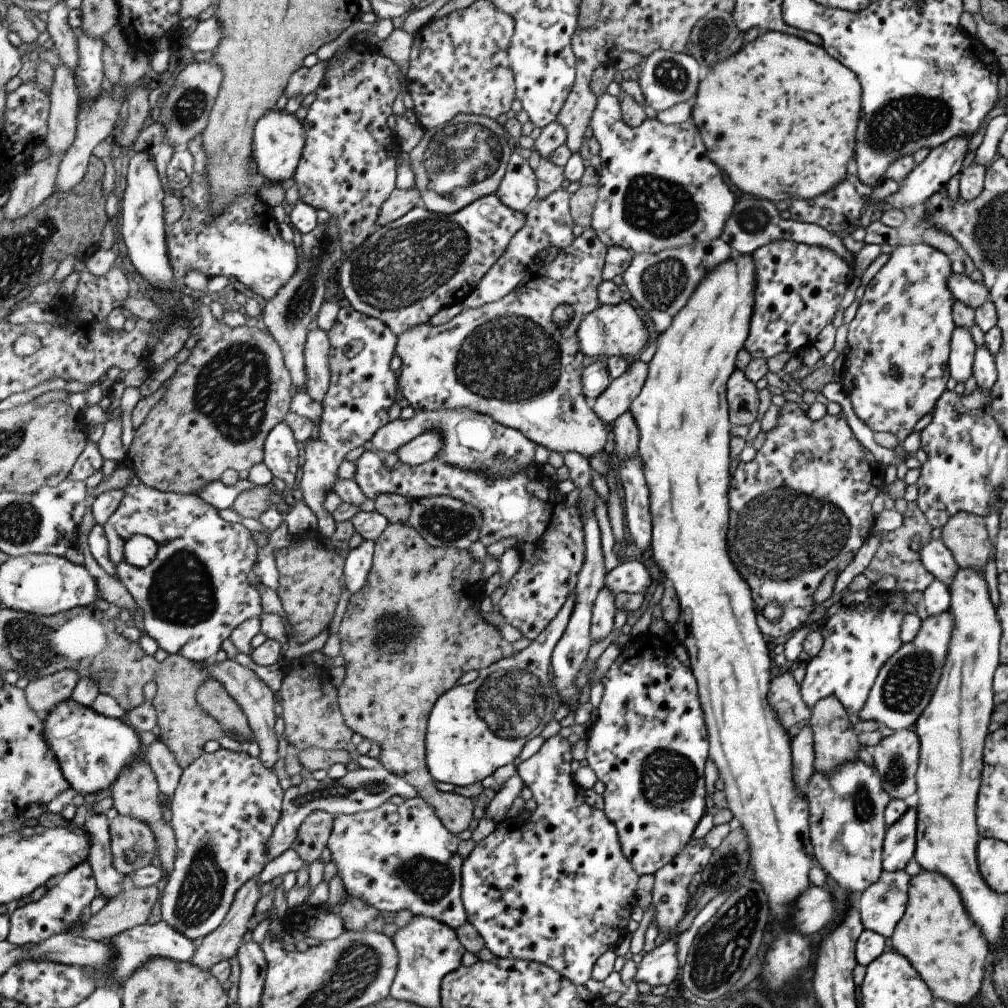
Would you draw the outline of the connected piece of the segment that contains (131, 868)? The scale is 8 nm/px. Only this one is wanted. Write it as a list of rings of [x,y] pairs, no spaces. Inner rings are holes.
[[[117,814],[110,821],[115,868],[125,877],[151,865],[159,855],[152,826],[143,819]]]

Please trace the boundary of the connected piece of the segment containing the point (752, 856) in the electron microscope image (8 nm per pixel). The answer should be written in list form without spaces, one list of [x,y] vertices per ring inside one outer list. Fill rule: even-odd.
[[[735,252],[725,262],[719,263],[719,268],[711,268],[711,272],[707,272],[707,276],[703,276],[703,282],[698,282],[695,292],[689,295],[687,304],[677,314],[673,315],[669,326],[658,334],[655,352],[648,362],[648,371],[644,385],[641,387],[639,394],[633,399],[628,411],[632,414],[638,428],[637,450],[639,456],[641,456],[641,462],[643,462],[642,471],[645,474],[645,484],[649,488],[649,510],[651,510],[649,548],[652,560],[654,564],[659,566],[659,570],[671,580],[671,584],[673,584],[673,588],[677,592],[677,598],[679,598],[679,622],[672,626],[673,638],[676,643],[683,644],[687,654],[689,654],[688,667],[691,669],[695,680],[697,680],[699,702],[707,729],[708,758],[715,763],[718,770],[718,777],[725,784],[725,788],[722,791],[727,796],[727,808],[733,812],[733,816],[741,822],[741,828],[745,830],[745,836],[747,836],[747,842],[749,842],[749,864],[753,868],[753,880],[759,882],[761,888],[763,888],[763,892],[767,894],[767,904],[769,904],[769,910],[771,910],[771,914],[775,918],[775,924],[773,924],[775,938],[773,938],[773,942],[771,942],[771,946],[769,946],[769,950],[765,954],[765,962],[763,962],[763,968],[761,968],[761,978],[763,978],[763,982],[769,988],[777,990],[783,984],[789,984],[791,978],[799,976],[799,972],[805,968],[807,958],[811,954],[807,938],[791,932],[789,928],[783,928],[785,908],[795,900],[795,896],[799,896],[809,886],[807,872],[809,872],[809,860],[811,860],[811,844],[809,844],[809,838],[807,838],[807,804],[805,804],[803,796],[793,788],[793,782],[791,782],[790,740],[788,739],[787,731],[784,730],[778,719],[773,718],[773,712],[771,712],[771,708],[765,702],[767,684],[769,684],[769,678],[771,678],[769,676],[771,662],[769,662],[767,646],[765,646],[763,636],[761,636],[761,632],[759,632],[759,628],[755,624],[755,612],[751,608],[751,592],[749,592],[747,584],[739,578],[739,574],[735,572],[735,568],[731,566],[729,556],[727,556],[727,544],[725,544],[725,532],[727,532],[727,486],[729,486],[729,478],[727,478],[727,474],[729,474],[729,450],[727,450],[727,446],[731,436],[731,424],[728,421],[728,408],[725,402],[725,382],[727,382],[729,375],[735,369],[735,356],[741,350],[748,335],[752,304],[754,303],[755,283],[755,267],[752,256],[739,255]]]

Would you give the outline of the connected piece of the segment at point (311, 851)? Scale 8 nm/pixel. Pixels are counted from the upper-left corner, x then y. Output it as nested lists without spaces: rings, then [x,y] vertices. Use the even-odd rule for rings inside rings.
[[[315,811],[300,826],[292,848],[309,865],[325,852],[325,848],[328,848],[336,816],[327,811]]]

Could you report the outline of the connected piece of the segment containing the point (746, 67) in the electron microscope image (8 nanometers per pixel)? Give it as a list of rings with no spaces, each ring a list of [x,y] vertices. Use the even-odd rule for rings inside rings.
[[[777,31],[759,32],[757,37],[743,43],[737,51],[720,61],[708,66],[705,78],[698,82],[696,93],[691,98],[690,117],[692,124],[699,131],[700,139],[706,148],[707,158],[729,178],[735,188],[745,194],[757,196],[771,202],[789,200],[789,198],[813,199],[833,188],[843,177],[846,177],[846,166],[854,155],[854,138],[858,124],[861,89],[854,72],[845,68],[839,61],[832,59],[821,46],[815,46],[802,38],[786,35]]]

